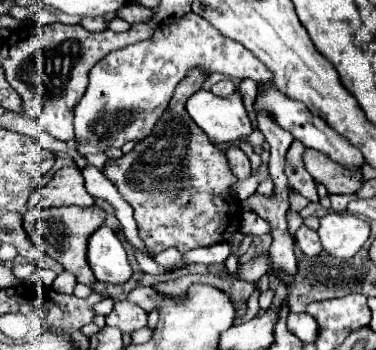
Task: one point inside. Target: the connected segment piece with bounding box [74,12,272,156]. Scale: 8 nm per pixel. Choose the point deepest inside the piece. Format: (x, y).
(129, 89)

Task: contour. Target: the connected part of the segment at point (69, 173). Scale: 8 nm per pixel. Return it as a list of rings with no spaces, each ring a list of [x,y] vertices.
[[[68,166],[68,168],[60,168],[54,178],[38,188],[30,200],[28,200],[28,208],[34,206],[92,206],[94,198],[86,192],[84,188],[84,176],[80,172],[80,168],[76,166]]]

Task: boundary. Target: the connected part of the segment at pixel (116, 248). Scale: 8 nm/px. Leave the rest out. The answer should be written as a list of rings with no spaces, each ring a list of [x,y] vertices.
[[[98,228],[88,240],[88,262],[100,282],[124,284],[132,278],[132,268],[120,238],[108,228]]]

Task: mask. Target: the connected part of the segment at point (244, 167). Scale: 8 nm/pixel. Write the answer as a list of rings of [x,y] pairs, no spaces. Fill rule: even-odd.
[[[238,146],[228,148],[226,158],[228,158],[230,170],[234,172],[234,176],[236,176],[238,180],[244,180],[244,178],[250,176],[250,160],[248,160],[248,156],[246,156]]]

